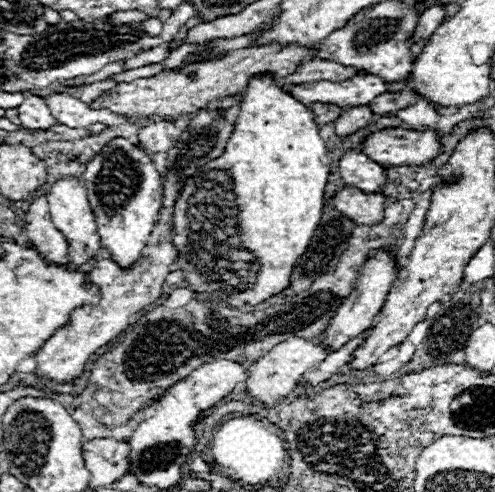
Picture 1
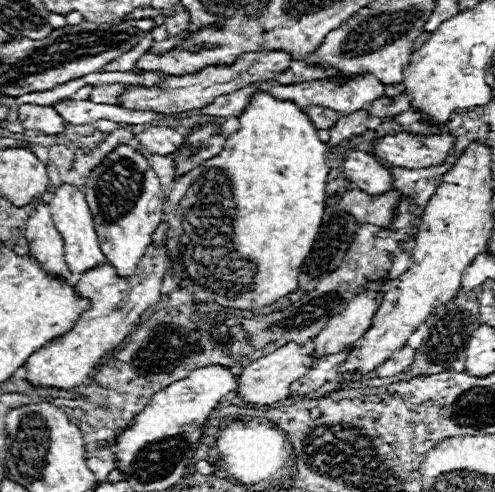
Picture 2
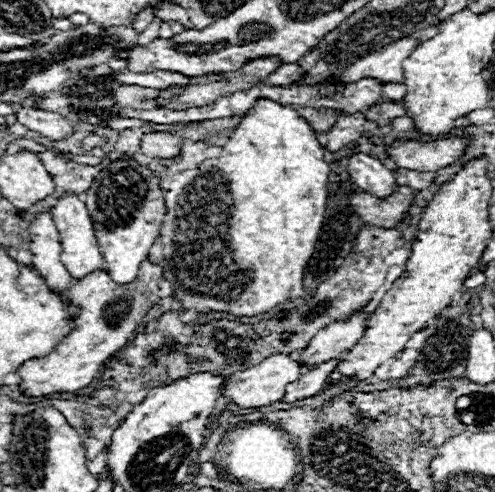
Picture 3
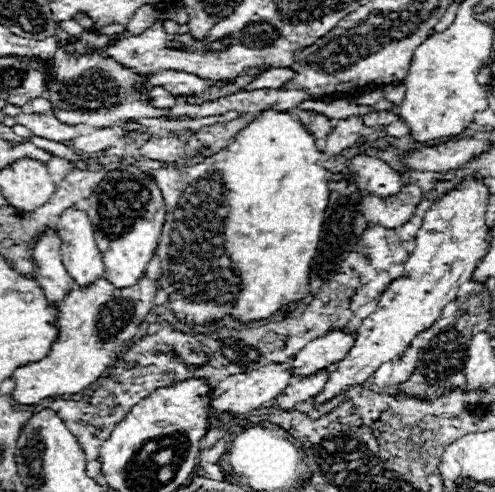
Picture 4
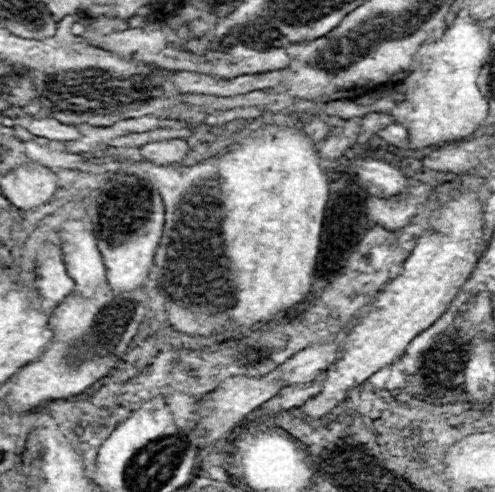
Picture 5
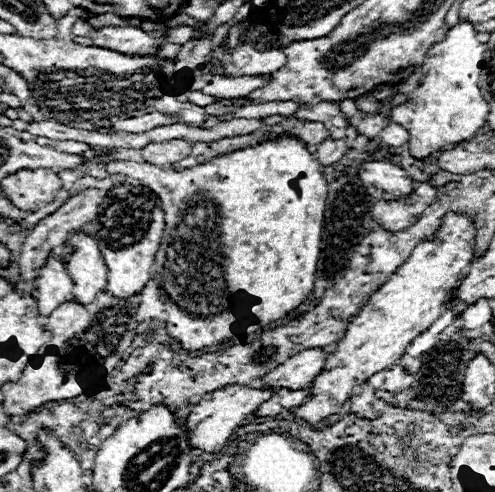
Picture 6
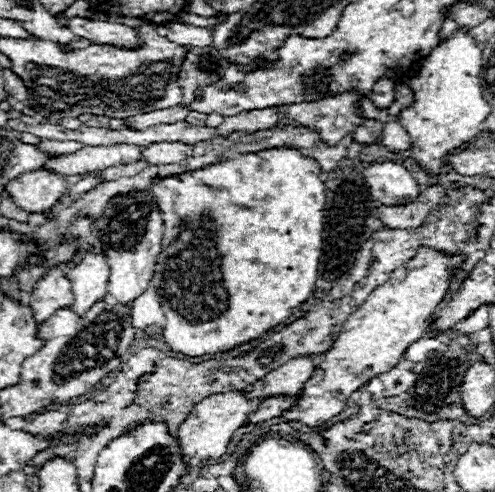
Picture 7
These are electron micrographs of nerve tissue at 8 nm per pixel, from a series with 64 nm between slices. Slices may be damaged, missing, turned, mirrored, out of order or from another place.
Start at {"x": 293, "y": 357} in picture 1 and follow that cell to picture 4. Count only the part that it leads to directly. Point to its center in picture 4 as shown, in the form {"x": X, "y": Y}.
{"x": 238, "y": 394}

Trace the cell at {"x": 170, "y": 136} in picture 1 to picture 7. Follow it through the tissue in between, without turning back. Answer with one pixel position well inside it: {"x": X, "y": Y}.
{"x": 165, "y": 153}

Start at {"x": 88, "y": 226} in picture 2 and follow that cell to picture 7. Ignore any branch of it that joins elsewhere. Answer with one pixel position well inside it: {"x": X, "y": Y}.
{"x": 90, "y": 280}

